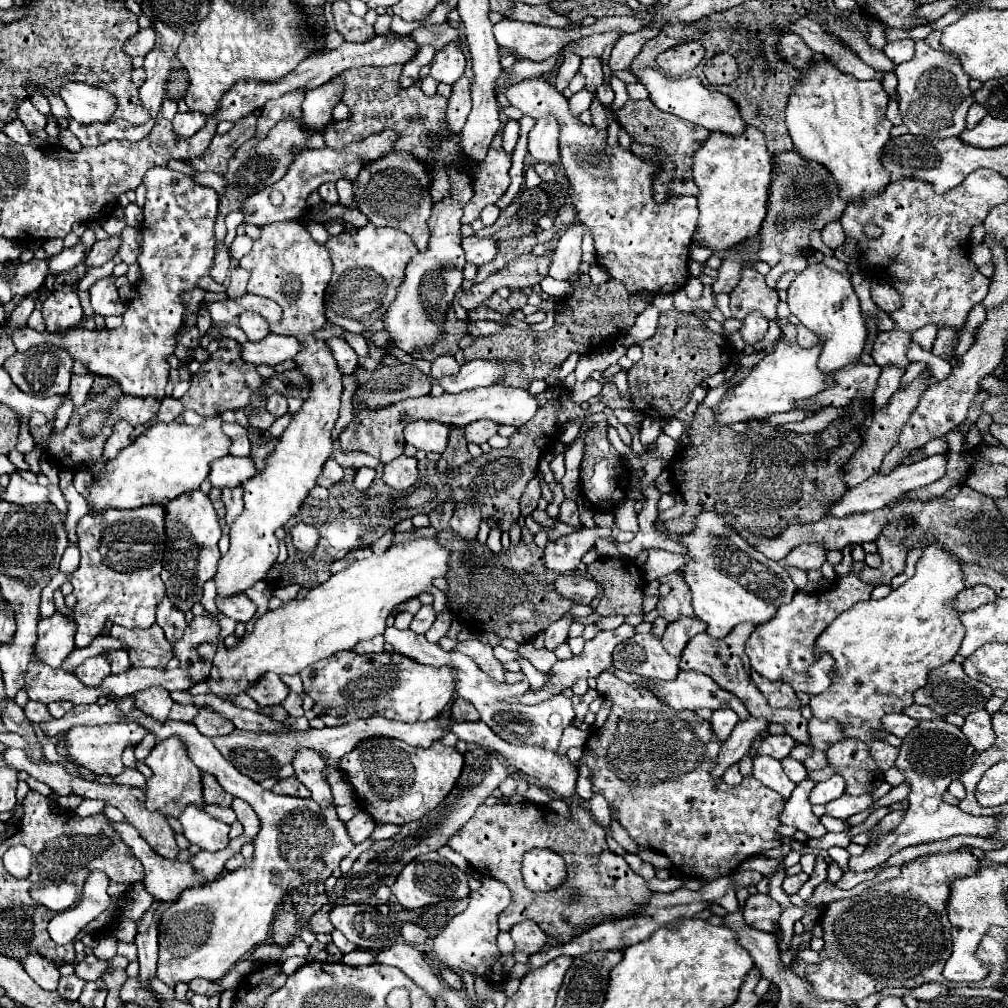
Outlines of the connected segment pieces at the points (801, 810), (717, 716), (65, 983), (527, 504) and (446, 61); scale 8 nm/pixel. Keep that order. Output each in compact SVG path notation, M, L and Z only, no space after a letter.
M805 779L805 781L801 781L801 783L797 785L797 789L795 789L793 795L791 795L791 799L785 803L785 809L783 809L783 813L781 813L781 823L795 827L797 831L801 831L801 833L805 833L805 835L809 835L809 837L819 839L819 837L823 837L827 831L825 831L825 827L821 825L819 817L815 817L813 811L811 811L809 793L811 793L813 785L815 785L815 783L809 781L809 779Z
M721 709L721 711L713 713L713 717L711 717L711 729L713 729L713 733L717 735L719 741L725 741L731 735L731 731L735 729L737 721L739 721L739 717L735 715L735 711Z
M69 975L69 977L61 977L57 993L59 993L63 999L77 1001L79 993L83 991L83 987L85 987L85 981L83 981L83 979L79 979L79 977L75 977L75 975Z
M533 477L533 479L529 481L529 485L527 485L525 493L523 493L523 507L525 507L525 509L521 509L521 515L523 515L523 517L531 515L533 507L537 507L537 501L539 501L539 497L541 497L539 479L537 479L537 477Z
M451 43L435 55L435 61L431 65L431 77L437 83L453 85L463 77L463 73L465 73L465 55L459 49L459 45Z

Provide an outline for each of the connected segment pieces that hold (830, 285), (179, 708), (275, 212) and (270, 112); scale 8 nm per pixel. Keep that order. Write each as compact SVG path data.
M809 265L803 273L795 277L791 287L787 289L787 305L791 313L817 335L821 343L819 369L825 373L833 373L849 363L859 363L863 353L863 345L867 341L867 325L859 307L859 299L853 291L853 285L847 275L831 271L823 265Z
M175 703L175 707L171 707L171 719L173 721L193 721L193 717L199 713L197 707L193 705L179 705Z
M385 129L379 131L375 135L369 135L363 143L351 143L351 147L343 147L339 151L323 147L323 149L305 149L303 153L299 153L295 157L295 163L291 163L287 175L283 179L279 179L275 185L265 187L263 191L251 195L245 203L243 203L243 215L245 215L245 223L251 225L267 225L267 223L275 223L275 221L289 221L289 219L301 219L307 211L307 197L319 189L319 185L323 183L337 183L339 179L351 179L356 182L357 173L361 171L363 161L373 161L379 159L387 153L393 151L395 147L395 139L399 139L399 135L395 135L395 131Z
M291 91L279 99L267 101L263 107L263 113L257 121L257 131L255 137L267 137L267 131L279 123L279 121L287 121L287 119L299 119L301 117L301 103L303 103L303 95L305 91Z

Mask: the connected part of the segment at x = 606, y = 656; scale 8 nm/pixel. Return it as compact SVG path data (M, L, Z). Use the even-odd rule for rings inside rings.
M623 623L621 627L617 627L617 629L613 629L613 631L599 631L593 639L585 641L585 649L583 649L581 655L571 657L571 659L567 659L567 661L557 661L557 663L551 667L551 671L549 671L549 679L545 681L545 685L543 685L541 689L537 689L537 691L529 689L525 695L521 695L521 697L513 697L513 699L509 699L509 701L511 701L511 703L523 703L523 705L535 705L535 703L547 701L547 699L551 699L553 695L561 693L563 689L571 687L571 685L573 685L577 679L581 679L581 677L583 677L583 679L597 677L599 673L607 671L607 669L613 665L613 659L611 659L613 647L619 645L621 641L625 641L625 639L631 637L631 635L635 635L635 627L631 627L631 625L627 625L627 623Z

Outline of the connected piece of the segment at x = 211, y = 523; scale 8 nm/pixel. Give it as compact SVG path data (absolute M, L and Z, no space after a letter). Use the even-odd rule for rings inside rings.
M203 491L185 493L165 505L167 517L167 543L165 543L165 559L161 579L167 587L167 595L171 595L171 603L179 607L179 611L187 613L195 603L201 601L203 585L213 579L217 571L217 563L221 559L219 553L219 539L221 539L221 525L217 513L213 509L211 499Z

